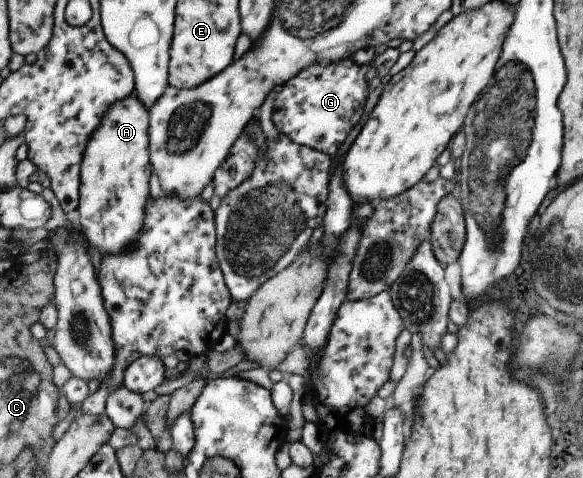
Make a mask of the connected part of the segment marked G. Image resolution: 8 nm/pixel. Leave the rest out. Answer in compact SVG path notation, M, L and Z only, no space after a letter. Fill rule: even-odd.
M351 58L334 63L313 63L303 69L283 85L275 98L272 111L274 126L296 143L334 156L365 112L369 96L365 74L370 67L371 63L355 64Z

